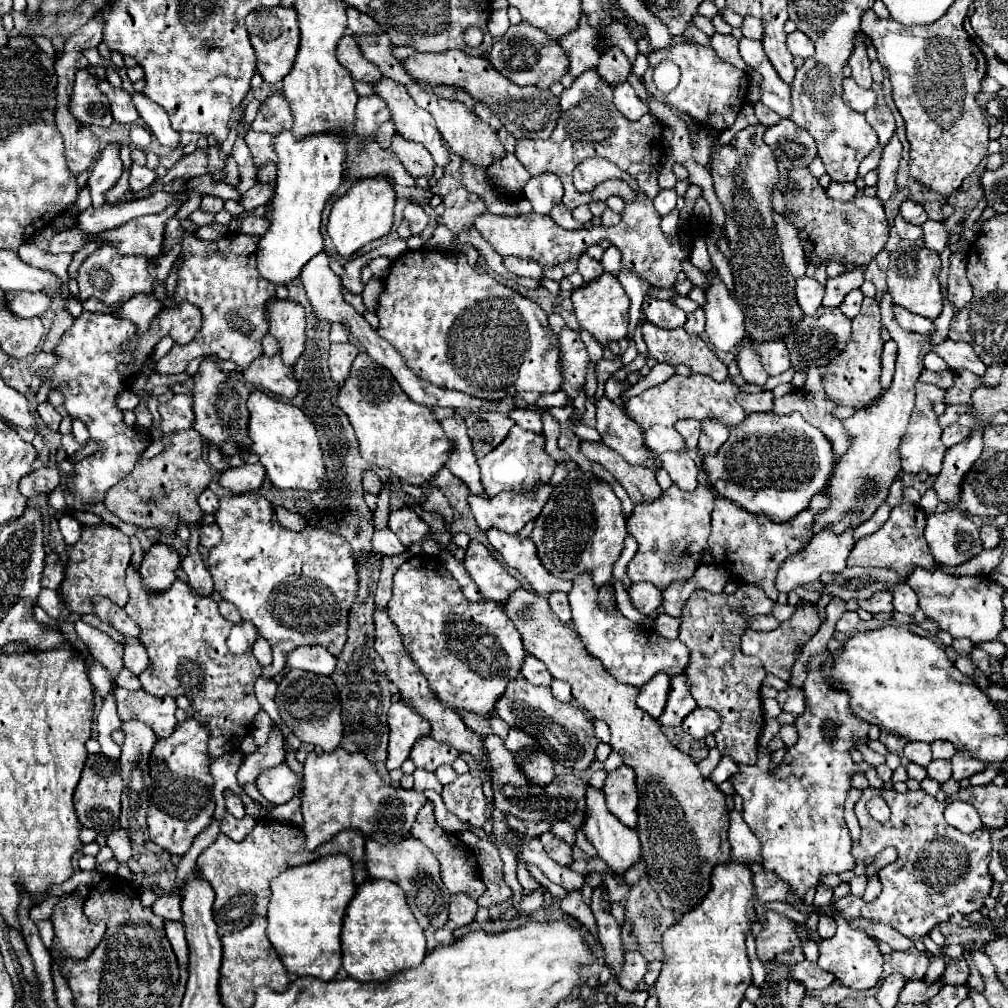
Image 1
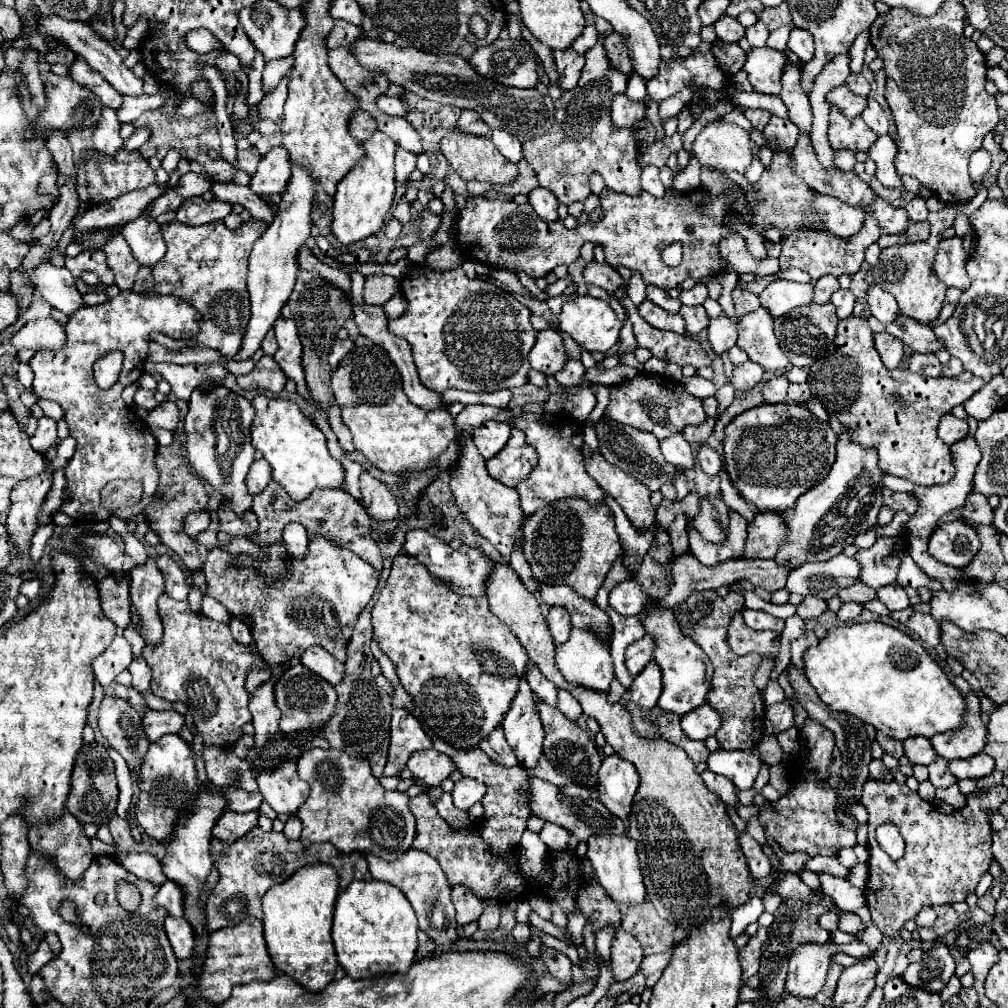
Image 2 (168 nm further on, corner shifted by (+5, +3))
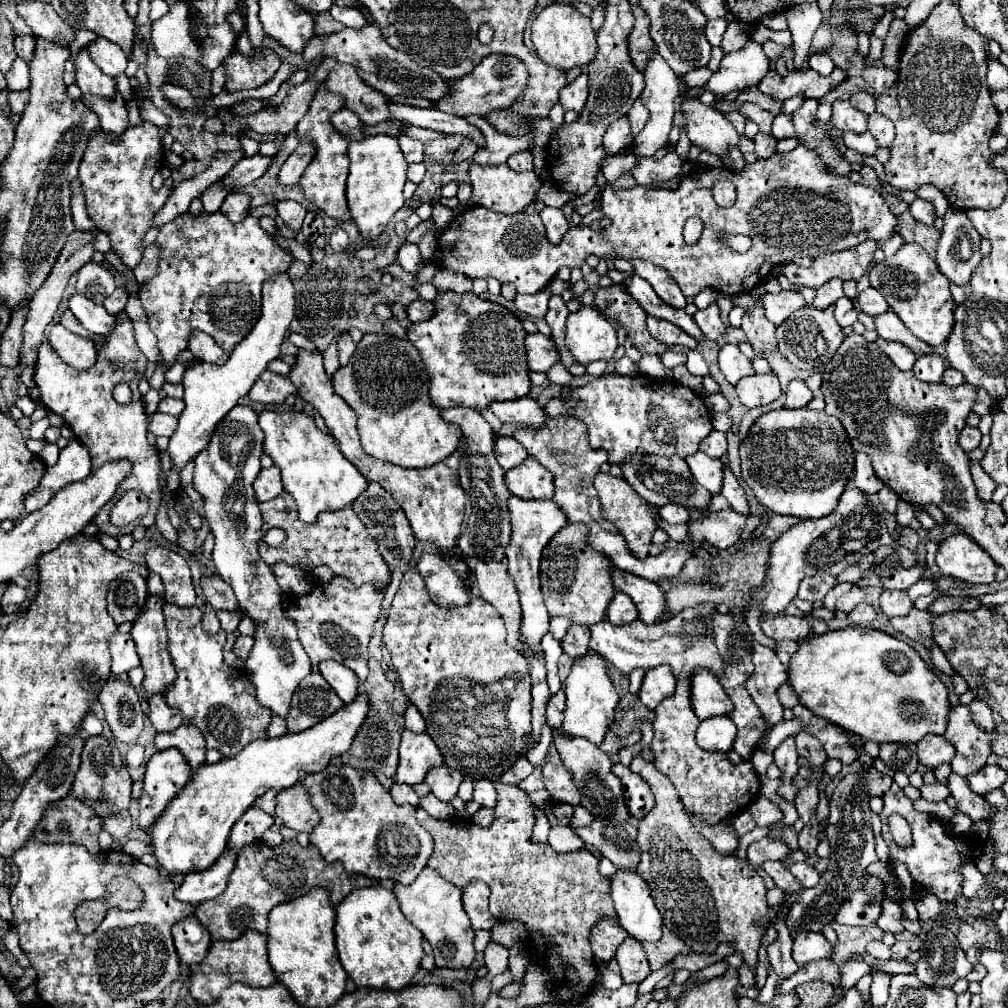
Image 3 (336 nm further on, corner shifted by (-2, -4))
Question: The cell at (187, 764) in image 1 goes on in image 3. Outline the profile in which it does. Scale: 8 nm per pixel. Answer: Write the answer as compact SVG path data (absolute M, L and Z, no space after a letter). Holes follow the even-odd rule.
M173 748L157 752L149 758L143 790L139 798L139 818L141 830L149 830L157 816L167 808L167 804L179 794L179 790L189 782L191 768L183 760L181 752Z

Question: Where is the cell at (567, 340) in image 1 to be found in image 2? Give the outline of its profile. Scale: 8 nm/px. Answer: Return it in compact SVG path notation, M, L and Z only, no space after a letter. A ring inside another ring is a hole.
M552 327L540 331L536 337L536 345L532 347L528 359L530 359L532 369L544 375L554 375L562 371L568 361L568 353L558 331L554 331Z

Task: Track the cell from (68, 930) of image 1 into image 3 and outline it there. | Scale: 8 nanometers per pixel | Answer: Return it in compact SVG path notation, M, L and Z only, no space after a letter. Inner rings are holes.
M69 792L63 800L57 800L47 806L43 818L33 830L33 836L39 842L69 842L81 844L89 852L101 852L97 836L101 832L101 818L93 808L85 806L81 800Z

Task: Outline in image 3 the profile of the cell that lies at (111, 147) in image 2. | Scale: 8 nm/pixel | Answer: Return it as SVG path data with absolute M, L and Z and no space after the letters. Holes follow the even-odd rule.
M115 92L115 96L111 98L103 98L103 96L81 96L83 104L93 110L99 116L101 122L101 130L113 136L121 136L123 130L129 126L127 120L127 108L123 102L123 96L119 92Z

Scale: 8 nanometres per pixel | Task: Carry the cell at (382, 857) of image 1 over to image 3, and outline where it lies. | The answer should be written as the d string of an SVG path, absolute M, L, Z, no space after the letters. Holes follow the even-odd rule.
M429 866L419 874L419 878L409 884L395 884L393 892L397 894L401 902L403 914L423 932L425 940L433 946L435 966L437 968L469 968L475 960L475 948L473 948L473 928L469 922L469 916L463 910L461 904L461 890L445 880L441 880L439 872L431 870Z

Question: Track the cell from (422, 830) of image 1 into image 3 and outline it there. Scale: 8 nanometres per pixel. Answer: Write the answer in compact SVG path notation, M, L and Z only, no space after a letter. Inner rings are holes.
M495 782L497 786L497 806L495 806L495 820L491 826L482 828L471 824L468 828L461 828L455 820L437 820L429 816L423 808L417 808L417 822L431 834L435 842L435 850L429 858L429 868L437 870L447 882L455 884L457 888L465 888L471 880L483 880L491 888L489 910L497 920L519 920L525 924L529 932L527 952L537 960L543 962L549 948L561 956L565 968L575 968L579 974L577 986L567 986L555 990L555 994L569 1004L577 996L587 996L591 986L597 978L597 964L593 958L593 950L589 944L591 928L603 918L615 918L615 910L611 904L611 882L599 874L599 858L593 856L589 850L575 850L575 852L555 852L549 844L531 842L531 832L535 824L535 806L529 802L527 792L519 786L507 786Z

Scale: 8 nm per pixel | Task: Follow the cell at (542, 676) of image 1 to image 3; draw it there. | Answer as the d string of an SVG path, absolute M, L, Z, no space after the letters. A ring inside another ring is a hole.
M559 690L547 702L547 726L551 730L557 730L559 724L563 724L563 710L565 710L565 692Z

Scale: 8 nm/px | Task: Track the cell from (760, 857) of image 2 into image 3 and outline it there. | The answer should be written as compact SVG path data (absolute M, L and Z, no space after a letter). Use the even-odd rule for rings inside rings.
M767 862L767 864L763 864L761 868L775 880L775 884L777 884L781 890L785 890L785 892L789 892L789 894L795 894L795 892L799 892L799 890L803 888L801 882L783 866L783 862Z

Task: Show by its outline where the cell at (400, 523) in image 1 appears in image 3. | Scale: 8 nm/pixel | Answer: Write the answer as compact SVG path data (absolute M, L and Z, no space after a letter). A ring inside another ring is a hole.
M423 554L417 570L425 580L431 600L441 608L463 606L471 600L469 588L455 576L455 570L439 554Z

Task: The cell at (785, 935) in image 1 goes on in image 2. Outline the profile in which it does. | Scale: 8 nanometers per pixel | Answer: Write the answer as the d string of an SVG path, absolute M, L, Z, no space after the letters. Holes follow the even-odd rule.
M760 927L754 937L746 943L746 947L740 949L740 965L742 965L742 983L746 983L748 977L758 973L758 959L760 959L760 947L766 941L766 929Z

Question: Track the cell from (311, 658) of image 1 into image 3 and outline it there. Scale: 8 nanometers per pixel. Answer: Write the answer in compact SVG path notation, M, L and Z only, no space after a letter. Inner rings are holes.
M325 660L319 664L319 670L323 674L323 678L329 682L329 686L337 692L337 696L349 704L357 698L357 684L359 678L343 664L333 662L333 660Z

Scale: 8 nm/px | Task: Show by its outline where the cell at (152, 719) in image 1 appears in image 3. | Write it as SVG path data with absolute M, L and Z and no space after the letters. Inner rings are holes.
M181 724L175 732L157 734L155 746L157 746L157 750L177 748L179 752L183 752L187 764L193 770L199 768L205 762L205 752L207 752L207 748L205 748L205 736L193 724L189 724L189 726Z

